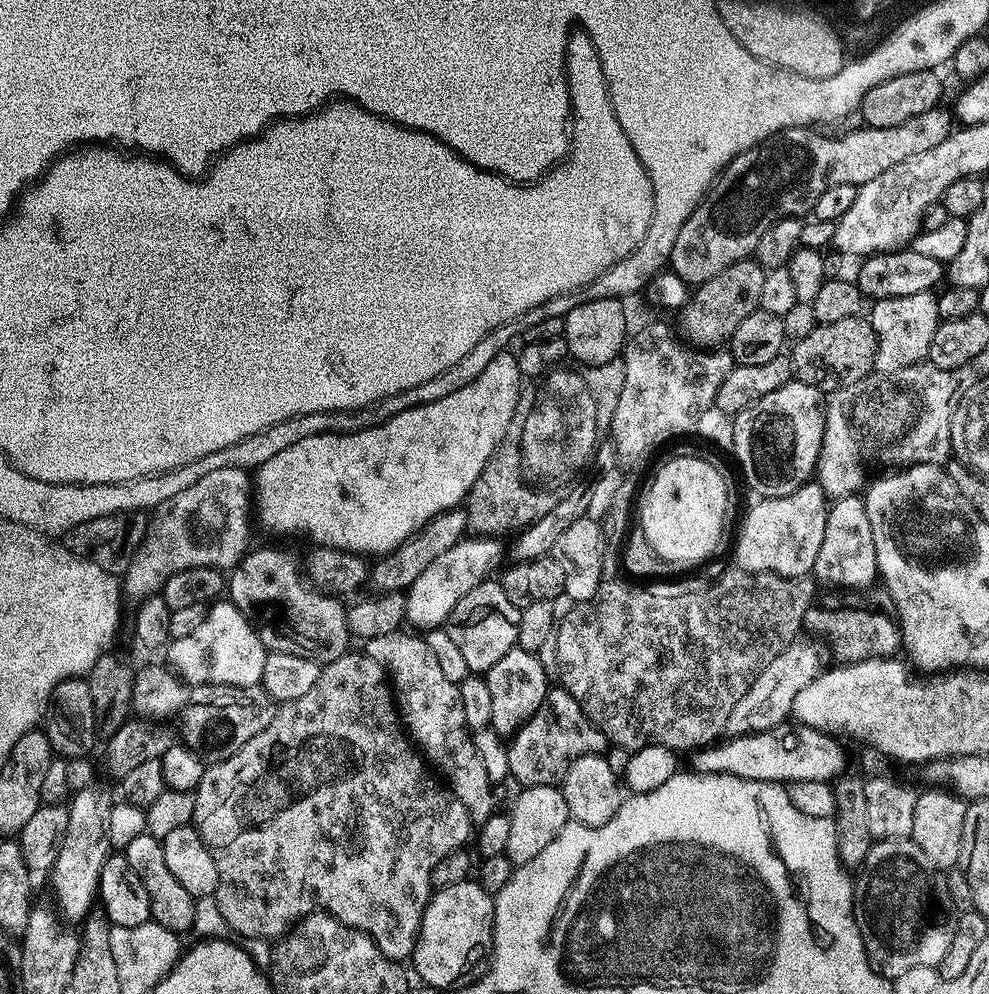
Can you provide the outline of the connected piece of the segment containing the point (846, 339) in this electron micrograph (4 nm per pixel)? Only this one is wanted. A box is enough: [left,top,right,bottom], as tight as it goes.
[789,316,876,394]

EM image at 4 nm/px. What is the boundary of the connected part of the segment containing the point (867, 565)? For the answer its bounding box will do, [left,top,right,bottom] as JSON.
[812,495,877,588]

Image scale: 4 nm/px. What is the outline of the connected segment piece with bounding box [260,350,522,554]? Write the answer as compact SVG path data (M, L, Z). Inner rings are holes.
M505 350L494 354L494 358L486 365L486 370L470 382L470 386L462 386L462 390L454 390L454 394L446 394L446 398L438 398L438 402L429 404L417 403L417 408L405 406L396 416L390 417L386 422L363 428L357 432L323 432L314 434L310 438L302 438L302 442L294 442L288 452L275 454L274 458L262 467L264 473L264 509L260 512L260 520L268 528L276 532L305 532L313 536L320 544L328 548L341 548L341 553L387 554L402 542L406 542L414 533L427 526L433 518L451 508L463 505L468 492L475 484L475 480L483 473L488 460L495 454L496 448L507 433L511 419L514 418L516 403L520 400L522 377L519 370L517 357L511 351Z

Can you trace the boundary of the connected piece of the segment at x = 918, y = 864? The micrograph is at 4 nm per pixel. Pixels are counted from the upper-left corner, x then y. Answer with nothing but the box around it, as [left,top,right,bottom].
[850,838,957,978]

